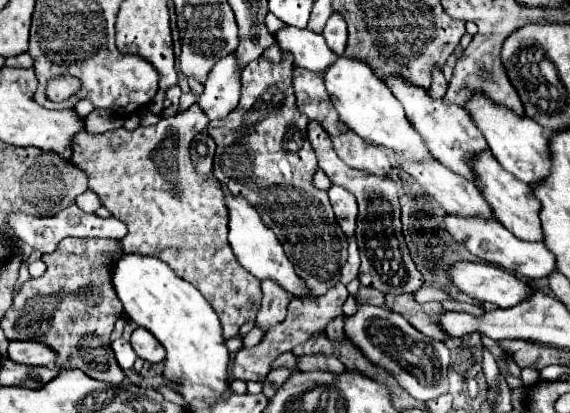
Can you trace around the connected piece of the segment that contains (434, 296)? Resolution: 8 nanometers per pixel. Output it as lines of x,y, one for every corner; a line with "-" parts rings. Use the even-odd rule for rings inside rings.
420,287
414,295
416,295
416,299
420,303
424,303
424,301
446,301
446,299
452,299
448,293
438,291
438,289
428,289
428,287

